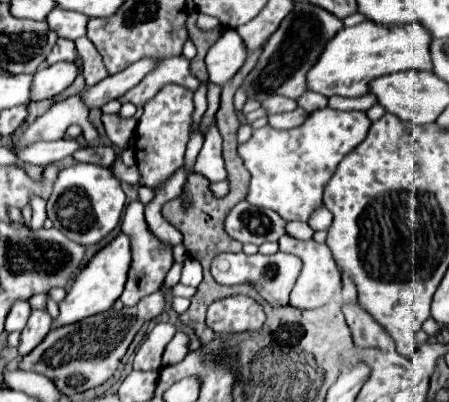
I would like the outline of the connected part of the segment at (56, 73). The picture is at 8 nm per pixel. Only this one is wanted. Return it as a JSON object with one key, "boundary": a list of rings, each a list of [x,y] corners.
{"boundary":[[[57,62],[33,74],[31,102],[45,100],[61,94],[77,76],[75,62]]]}

